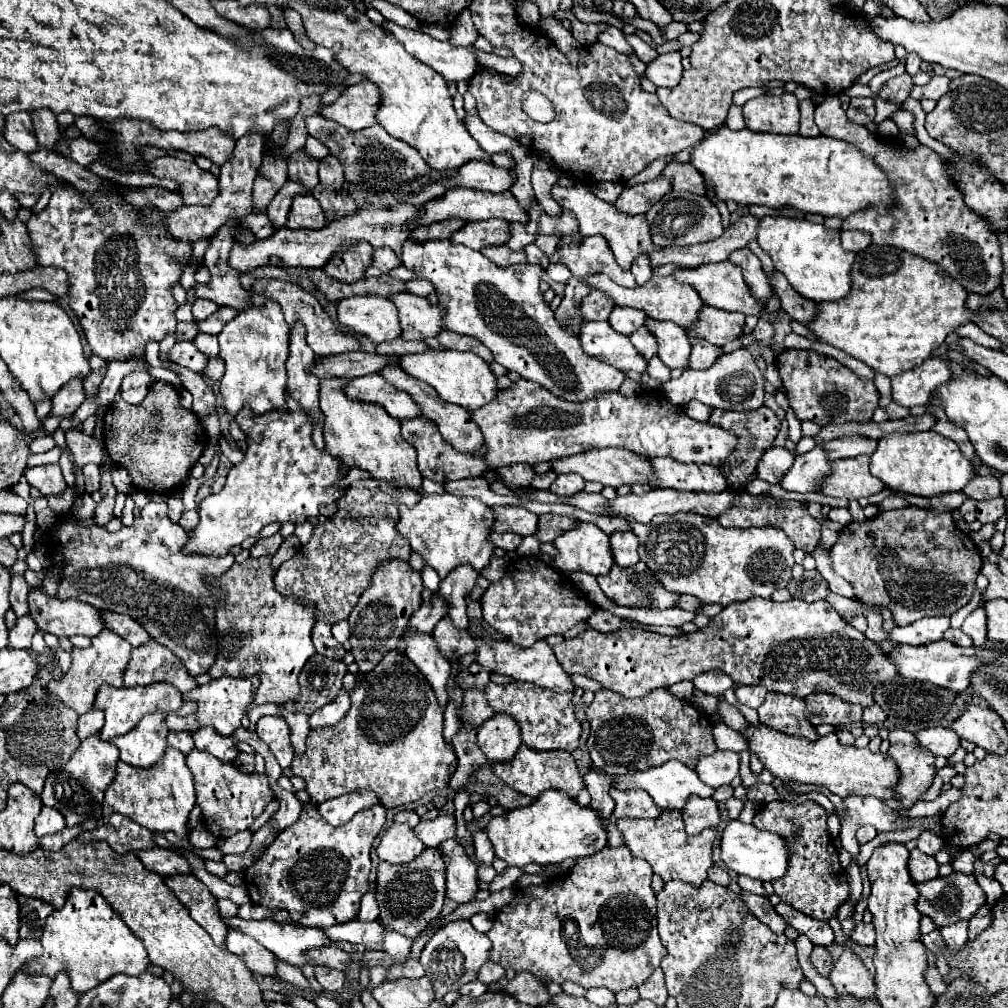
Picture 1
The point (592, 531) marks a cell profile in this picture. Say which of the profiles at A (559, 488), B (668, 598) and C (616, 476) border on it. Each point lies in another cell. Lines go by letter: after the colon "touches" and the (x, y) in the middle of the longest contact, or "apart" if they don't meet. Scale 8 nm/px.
A: apart
B: touches (608, 572)
C: apart

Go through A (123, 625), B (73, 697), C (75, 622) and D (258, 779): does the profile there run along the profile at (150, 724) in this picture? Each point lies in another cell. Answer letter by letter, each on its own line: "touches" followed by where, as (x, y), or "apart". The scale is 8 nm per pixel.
A: apart
B: apart
C: apart
D: apart

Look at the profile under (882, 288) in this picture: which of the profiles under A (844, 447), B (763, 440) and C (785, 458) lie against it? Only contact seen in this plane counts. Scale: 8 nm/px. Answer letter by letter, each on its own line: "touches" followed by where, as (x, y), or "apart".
A: apart
B: apart
C: apart

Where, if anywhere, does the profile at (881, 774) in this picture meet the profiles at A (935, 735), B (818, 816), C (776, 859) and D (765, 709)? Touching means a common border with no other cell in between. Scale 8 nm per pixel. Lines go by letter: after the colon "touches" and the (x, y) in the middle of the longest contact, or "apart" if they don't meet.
A: apart
B: apart
C: apart
D: touches (788, 734)

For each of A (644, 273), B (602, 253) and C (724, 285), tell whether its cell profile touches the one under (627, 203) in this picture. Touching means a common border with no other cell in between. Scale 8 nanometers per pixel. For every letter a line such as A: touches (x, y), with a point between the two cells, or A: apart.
A: apart
B: apart
C: apart

